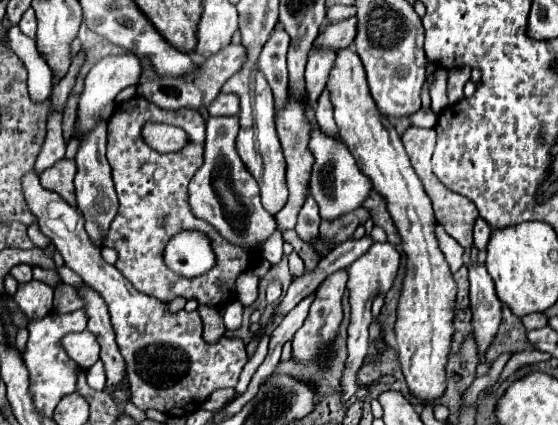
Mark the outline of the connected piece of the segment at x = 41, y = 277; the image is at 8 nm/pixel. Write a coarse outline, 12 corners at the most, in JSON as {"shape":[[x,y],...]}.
{"shape":[[34,268],[34,280],[50,288],[62,282],[56,270]]}

